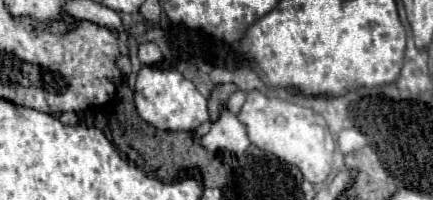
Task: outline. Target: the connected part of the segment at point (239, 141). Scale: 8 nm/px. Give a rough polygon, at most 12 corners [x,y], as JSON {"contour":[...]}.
{"contour":[[223,109],[201,137],[209,151],[243,153],[251,141],[237,113]]}

